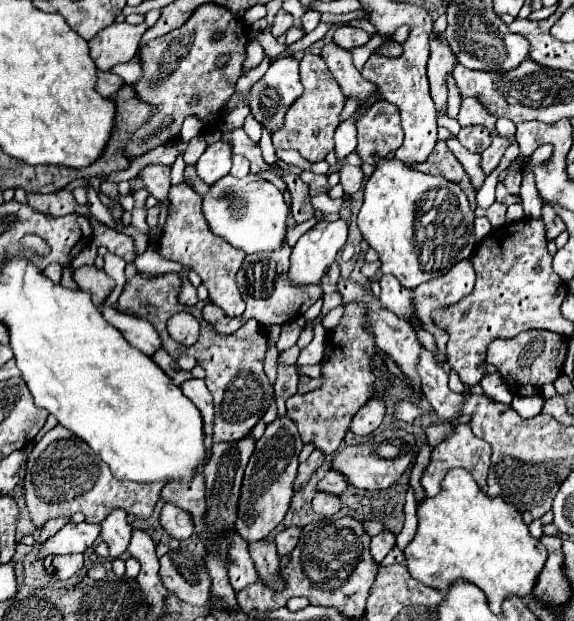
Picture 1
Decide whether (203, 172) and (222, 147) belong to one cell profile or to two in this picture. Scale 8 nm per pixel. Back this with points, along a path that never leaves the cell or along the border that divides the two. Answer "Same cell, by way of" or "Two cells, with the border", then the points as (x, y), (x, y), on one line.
Same cell, by way of (219, 164)

